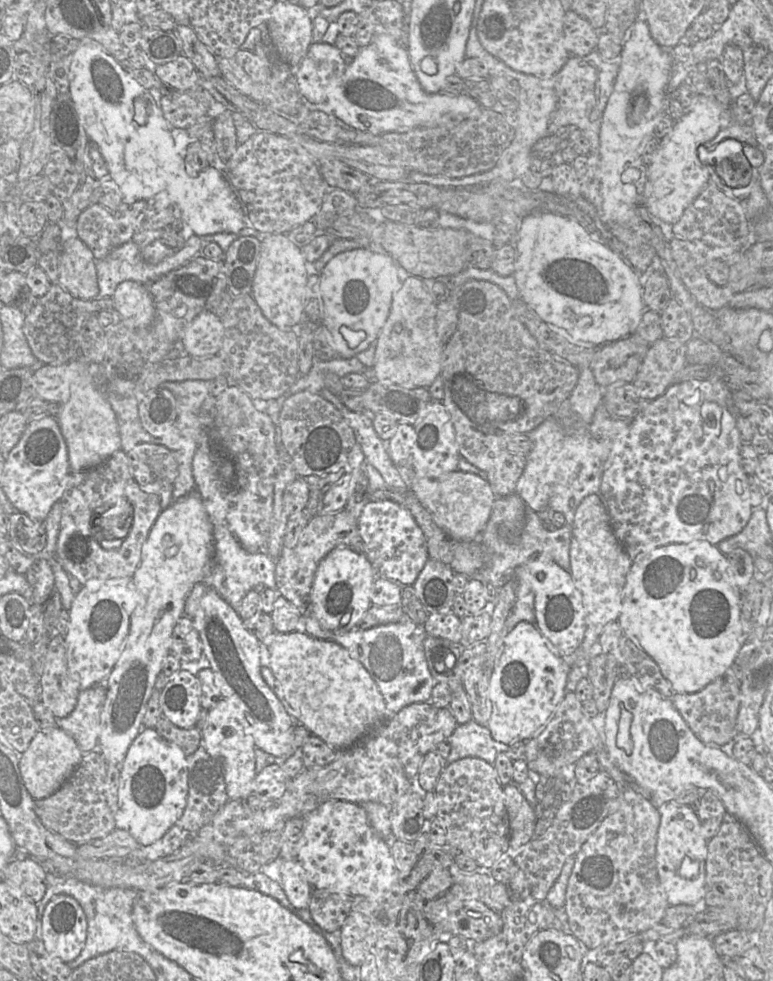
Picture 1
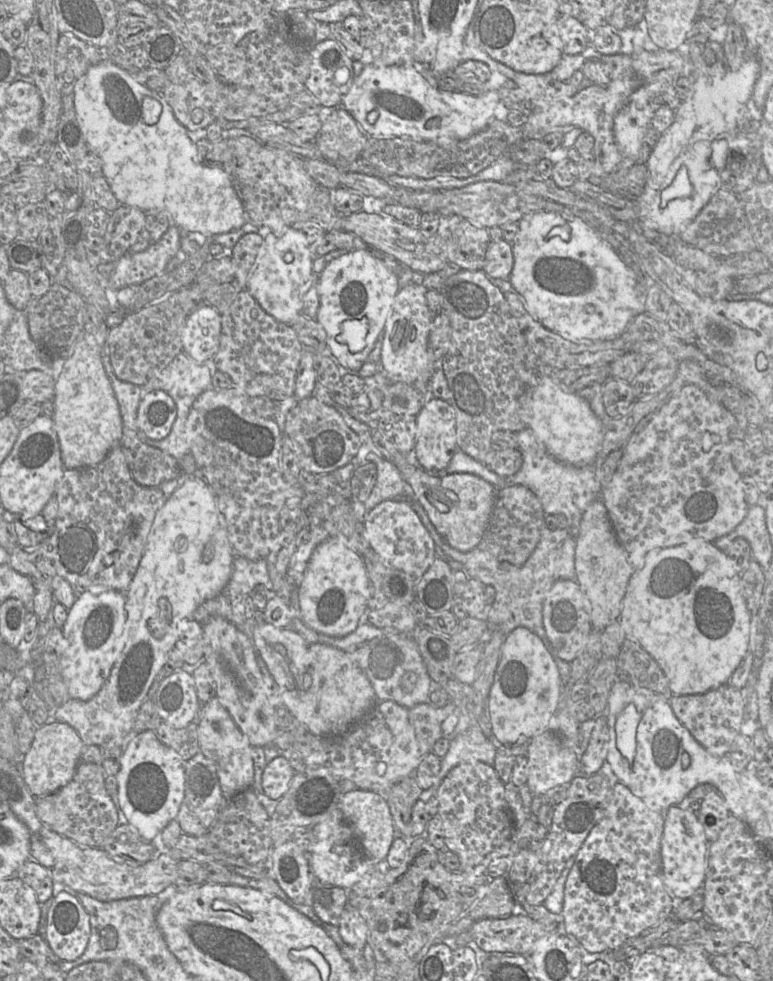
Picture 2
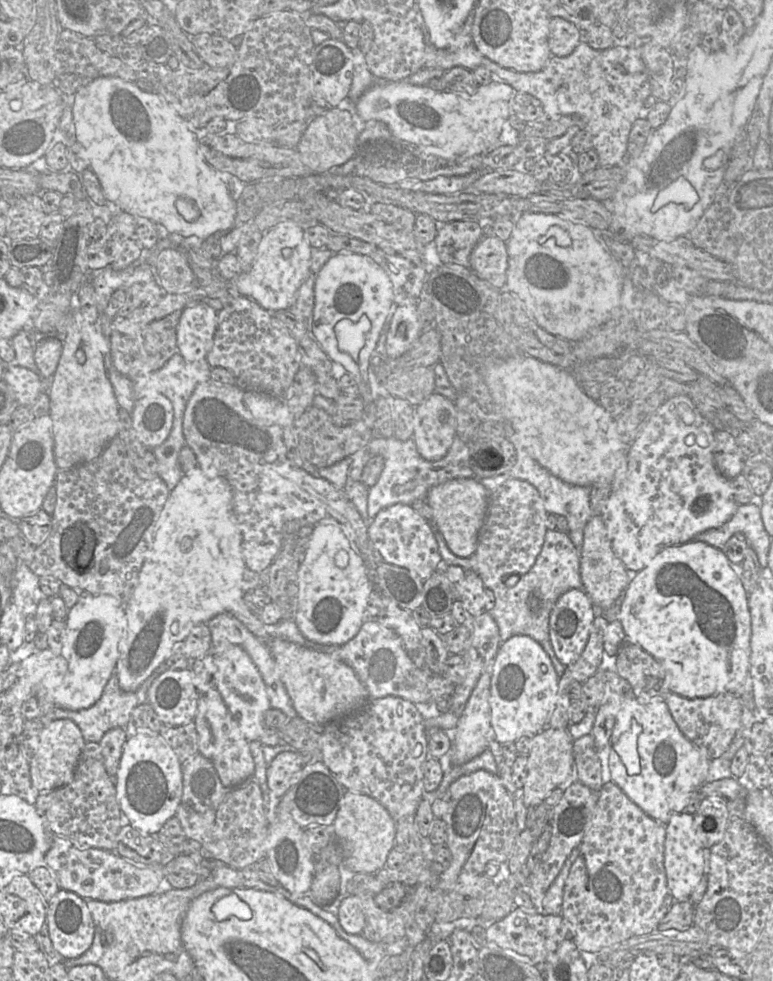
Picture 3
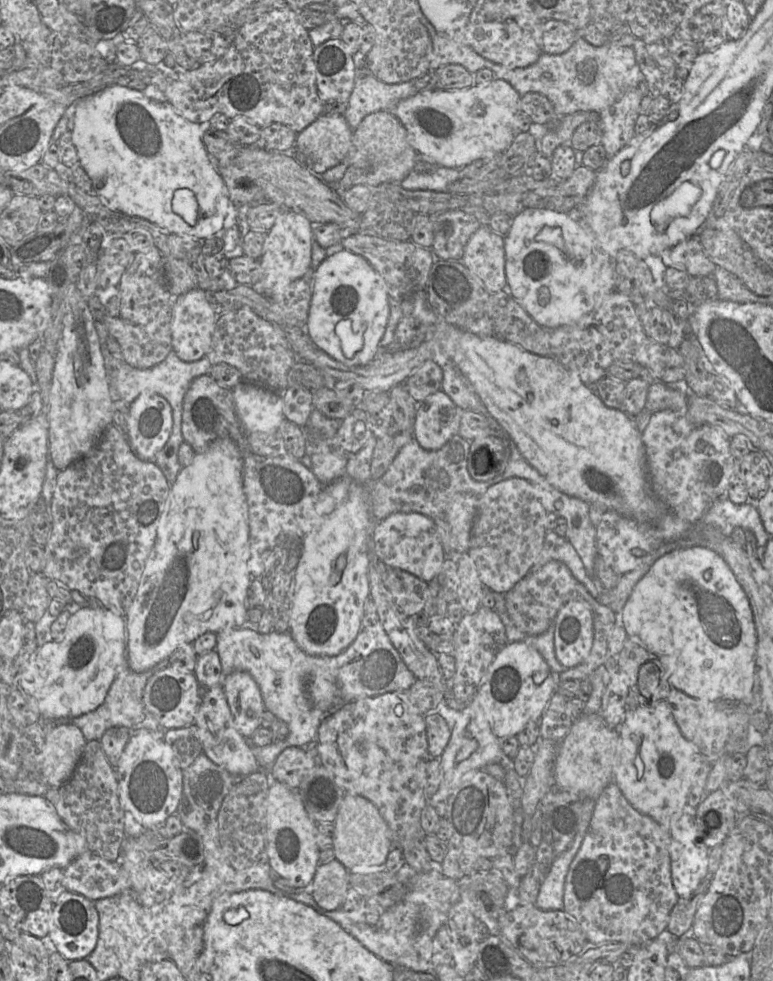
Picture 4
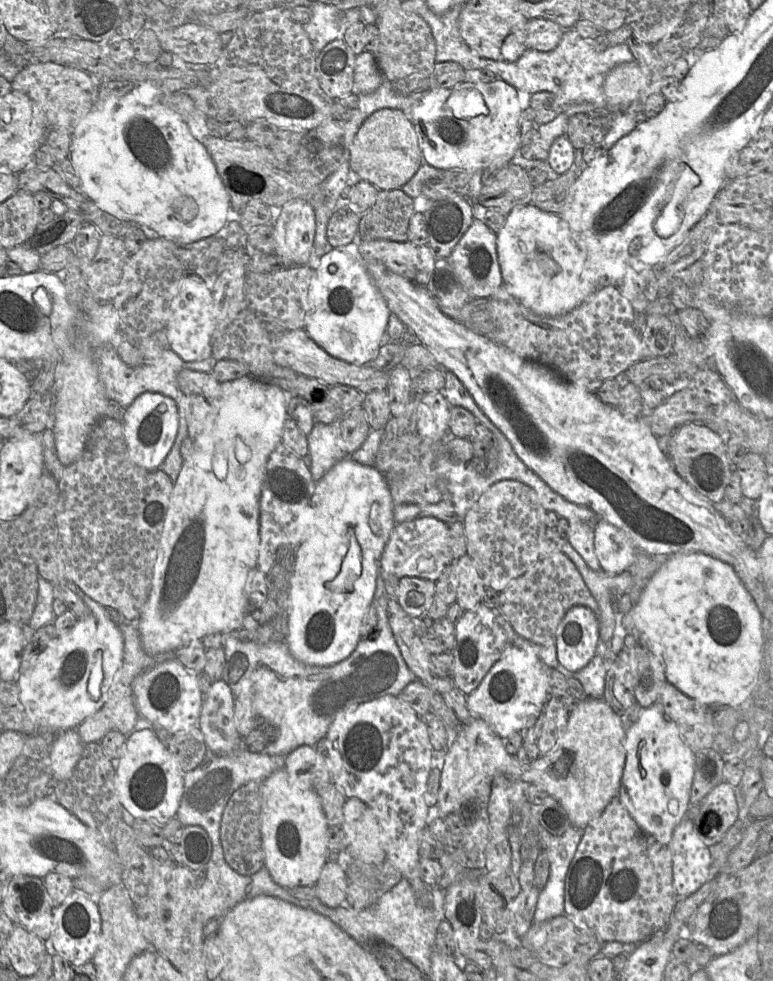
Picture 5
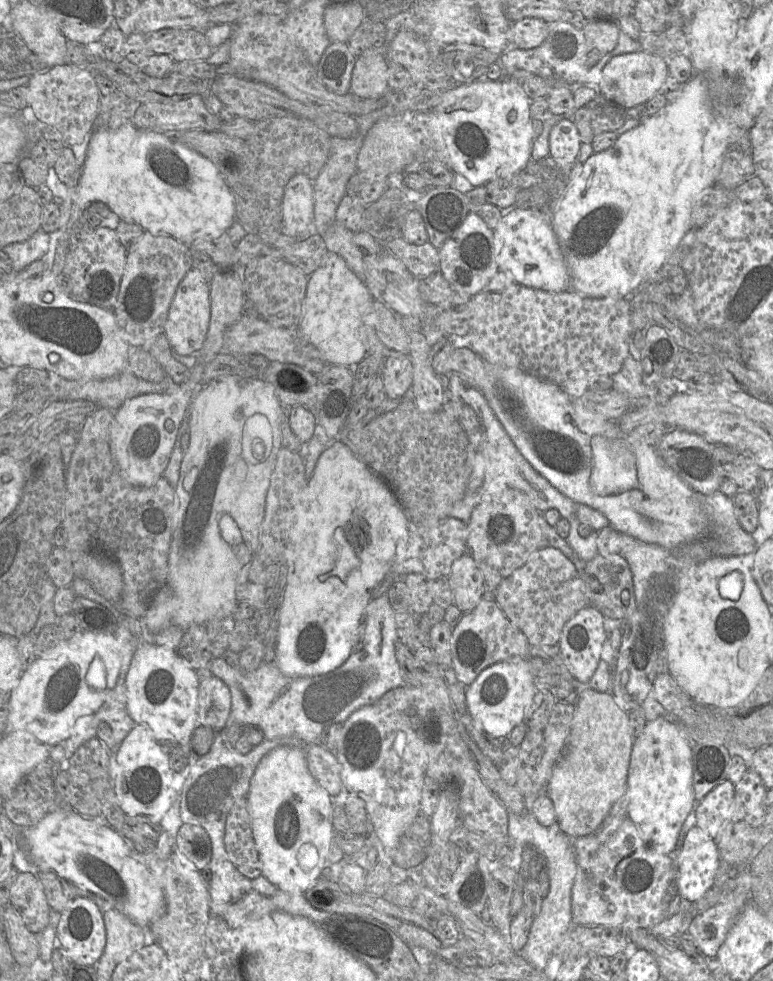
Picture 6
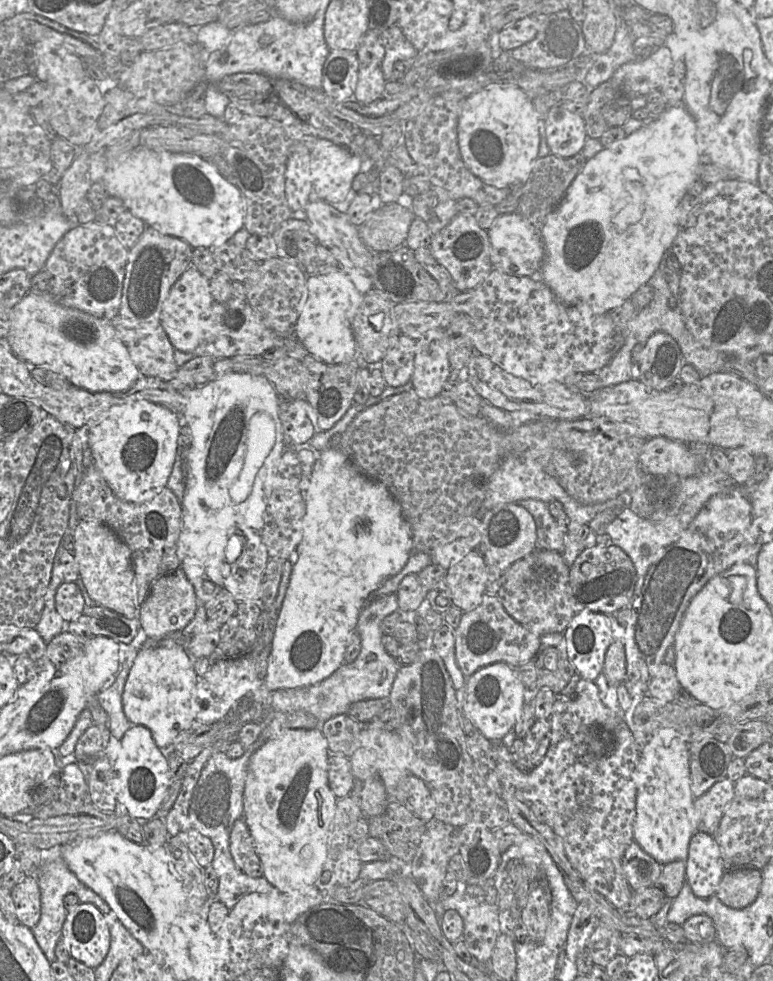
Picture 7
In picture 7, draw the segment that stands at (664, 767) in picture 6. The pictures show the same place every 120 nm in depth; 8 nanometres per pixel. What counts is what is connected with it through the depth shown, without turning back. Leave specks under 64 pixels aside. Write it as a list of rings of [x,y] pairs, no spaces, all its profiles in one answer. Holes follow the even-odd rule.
[[[659,728],[640,752],[635,772],[637,787],[634,841],[658,863],[686,861],[694,834],[694,796],[691,791],[689,744],[675,730]]]

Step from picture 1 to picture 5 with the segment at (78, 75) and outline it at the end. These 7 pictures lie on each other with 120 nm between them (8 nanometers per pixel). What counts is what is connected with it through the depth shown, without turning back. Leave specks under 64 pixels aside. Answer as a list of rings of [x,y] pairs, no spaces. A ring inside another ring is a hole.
[[[104,95],[97,100],[94,108],[79,122],[74,129],[71,143],[70,159],[77,168],[81,178],[81,191],[99,208],[109,214],[133,223],[137,226],[147,226],[156,231],[160,238],[172,240],[177,244],[191,244],[201,239],[212,237],[225,226],[227,212],[230,206],[230,196],[220,178],[216,165],[203,143],[191,133],[188,124],[178,112],[162,103],[144,106],[125,96]]]

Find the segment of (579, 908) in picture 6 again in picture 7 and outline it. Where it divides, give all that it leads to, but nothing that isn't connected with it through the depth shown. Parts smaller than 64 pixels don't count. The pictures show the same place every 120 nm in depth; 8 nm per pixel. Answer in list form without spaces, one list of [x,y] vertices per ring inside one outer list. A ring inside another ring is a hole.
[[[633,841],[622,859],[622,869],[633,892],[658,885],[663,865]]]

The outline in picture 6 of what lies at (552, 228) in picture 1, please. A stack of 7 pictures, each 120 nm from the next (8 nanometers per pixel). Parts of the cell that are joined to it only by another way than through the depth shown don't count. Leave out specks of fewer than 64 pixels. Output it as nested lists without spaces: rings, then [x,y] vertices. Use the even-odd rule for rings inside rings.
[[[526,208],[513,210],[500,219],[493,230],[493,241],[499,271],[512,276],[519,284],[554,293],[570,289],[568,267],[546,214]]]

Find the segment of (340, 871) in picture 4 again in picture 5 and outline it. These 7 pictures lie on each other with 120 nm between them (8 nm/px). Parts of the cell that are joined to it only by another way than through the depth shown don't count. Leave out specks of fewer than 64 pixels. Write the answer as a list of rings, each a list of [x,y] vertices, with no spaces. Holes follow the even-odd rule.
[[[327,860],[314,885],[316,898],[330,908],[345,906],[347,885],[348,879],[340,864]]]

